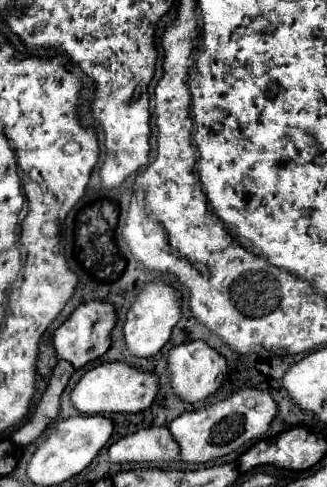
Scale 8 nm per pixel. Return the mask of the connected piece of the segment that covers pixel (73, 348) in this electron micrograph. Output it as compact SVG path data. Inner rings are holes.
M87 301L83 305L79 305L71 317L55 331L53 343L57 349L57 355L61 359L71 361L71 365L75 369L83 367L85 363L101 357L109 347L111 347L111 331L117 323L117 313L113 303L109 301Z

